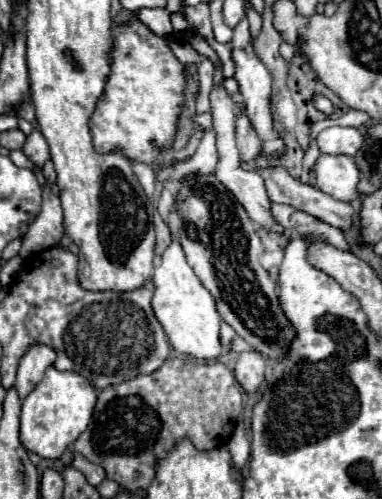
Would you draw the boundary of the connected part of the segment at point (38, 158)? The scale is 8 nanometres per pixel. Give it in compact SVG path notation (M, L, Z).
M34 129L28 137L26 137L26 143L22 147L22 151L30 157L30 161L34 161L38 167L44 165L44 161L50 157L50 151L48 151L48 143L44 139L44 135Z

